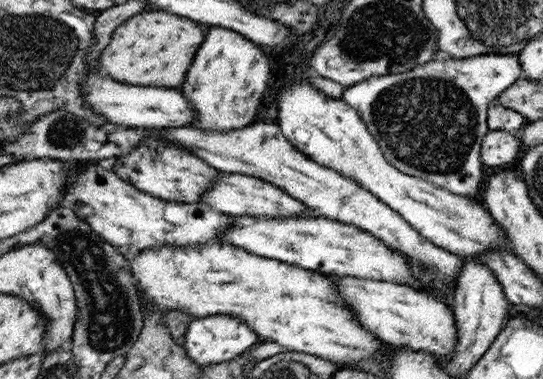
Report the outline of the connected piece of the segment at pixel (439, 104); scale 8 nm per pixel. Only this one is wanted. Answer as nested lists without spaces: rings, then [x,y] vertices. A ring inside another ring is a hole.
[[[518,53],[514,56],[482,55],[465,59],[438,61],[436,58],[400,74],[370,77],[343,89],[342,100],[352,105],[364,118],[389,163],[407,175],[415,176],[458,196],[480,201],[484,170],[480,162],[480,142],[489,135],[486,110],[506,88],[524,78]]]

